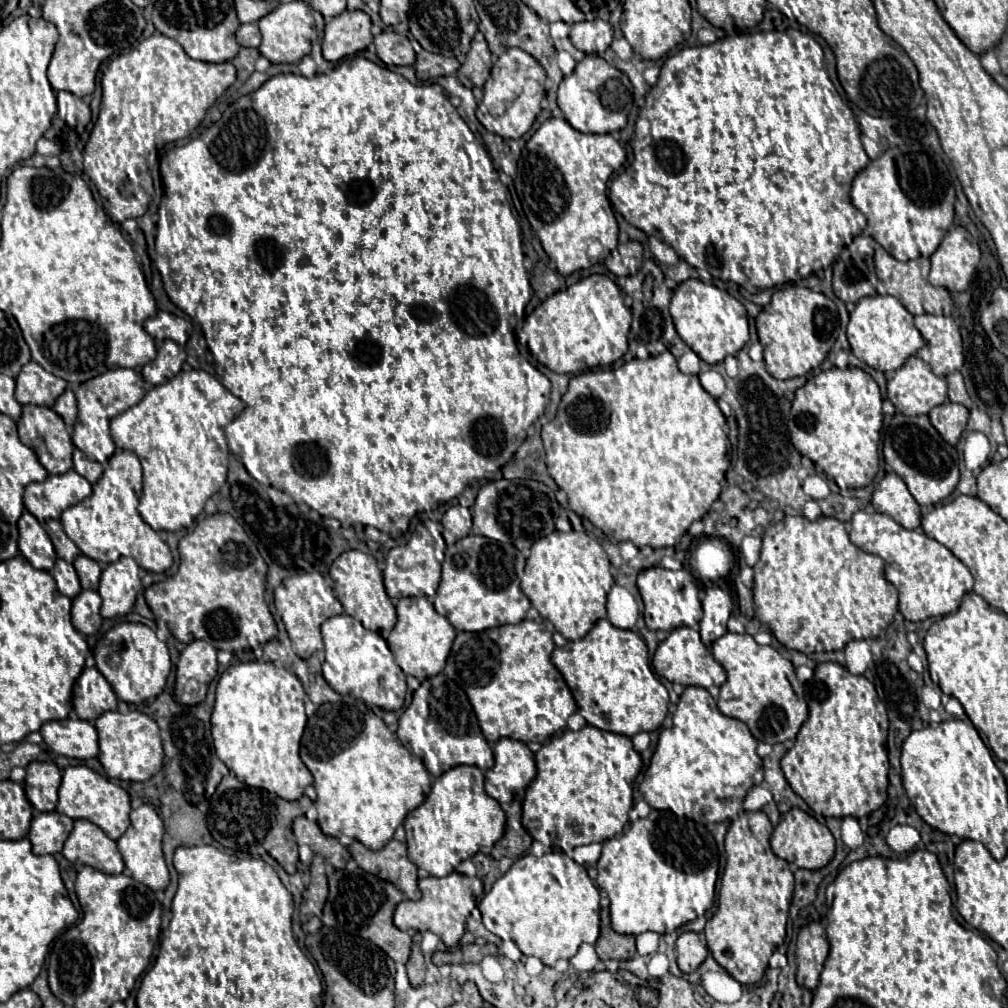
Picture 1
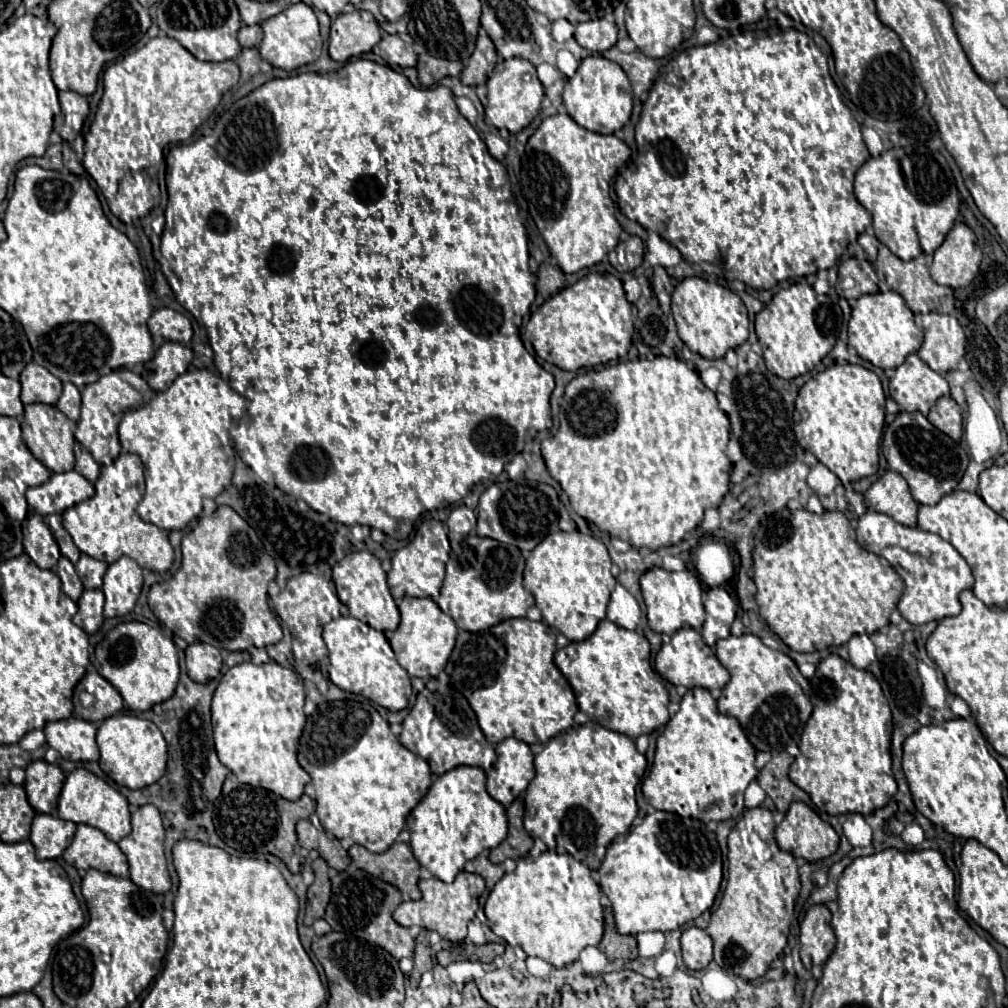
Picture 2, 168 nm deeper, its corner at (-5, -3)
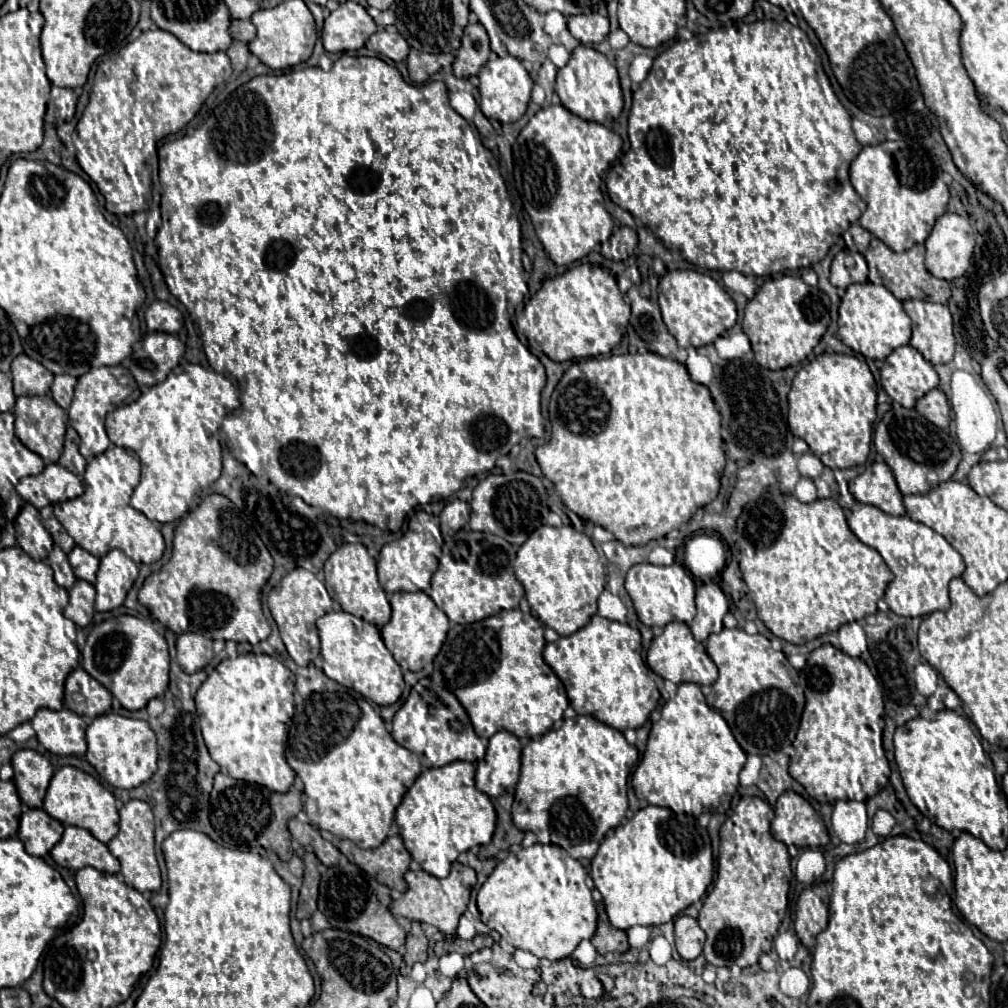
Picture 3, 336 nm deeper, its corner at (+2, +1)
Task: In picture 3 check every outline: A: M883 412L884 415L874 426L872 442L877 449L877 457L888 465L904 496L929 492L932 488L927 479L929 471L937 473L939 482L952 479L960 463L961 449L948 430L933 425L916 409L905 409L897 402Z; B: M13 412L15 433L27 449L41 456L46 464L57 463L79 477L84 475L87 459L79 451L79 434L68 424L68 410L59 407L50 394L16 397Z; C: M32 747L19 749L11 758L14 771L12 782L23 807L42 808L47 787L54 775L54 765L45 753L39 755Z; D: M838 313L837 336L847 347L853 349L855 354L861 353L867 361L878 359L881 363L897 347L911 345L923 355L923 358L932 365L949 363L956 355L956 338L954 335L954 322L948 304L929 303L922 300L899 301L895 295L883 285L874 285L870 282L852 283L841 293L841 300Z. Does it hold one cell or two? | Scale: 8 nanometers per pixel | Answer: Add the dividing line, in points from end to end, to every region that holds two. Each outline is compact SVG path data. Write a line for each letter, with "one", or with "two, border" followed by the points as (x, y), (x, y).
A: one
B: two, border (68, 424), (65, 427), (63, 444), (56, 460), (57, 462)
C: one
D: two, border (902, 302), (902, 308), (910, 319), (911, 334), (908, 340), (909, 343)

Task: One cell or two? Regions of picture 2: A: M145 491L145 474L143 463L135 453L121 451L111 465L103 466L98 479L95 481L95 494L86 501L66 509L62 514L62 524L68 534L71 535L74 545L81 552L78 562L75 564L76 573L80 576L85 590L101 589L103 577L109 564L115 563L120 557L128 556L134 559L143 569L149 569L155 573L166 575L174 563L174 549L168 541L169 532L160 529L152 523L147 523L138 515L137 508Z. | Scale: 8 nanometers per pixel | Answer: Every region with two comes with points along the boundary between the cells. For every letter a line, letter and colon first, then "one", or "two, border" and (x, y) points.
A: two, border (81, 554), (89, 554), (108, 564)

